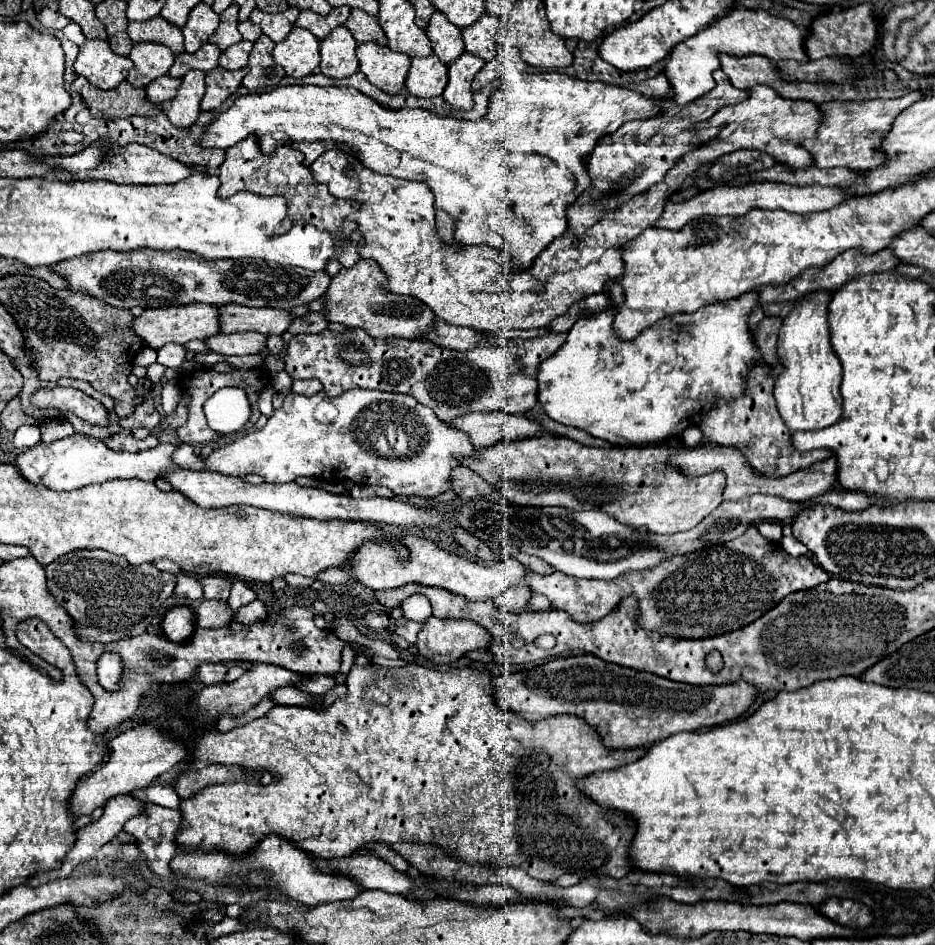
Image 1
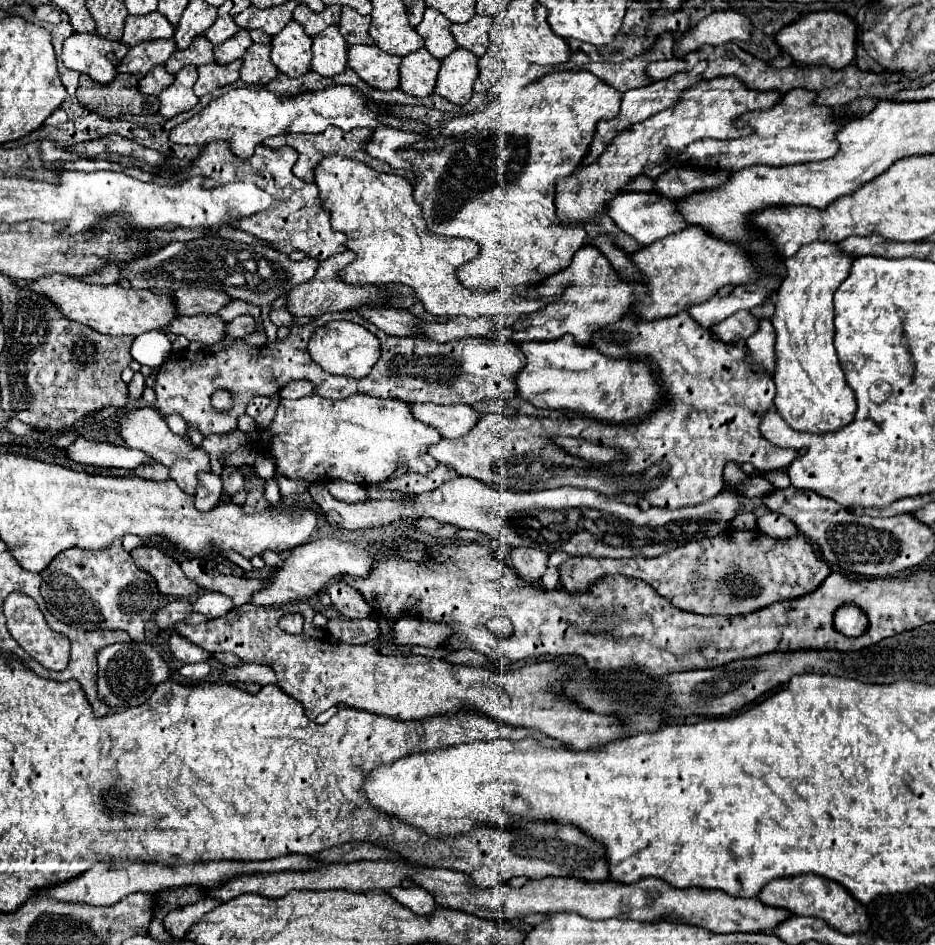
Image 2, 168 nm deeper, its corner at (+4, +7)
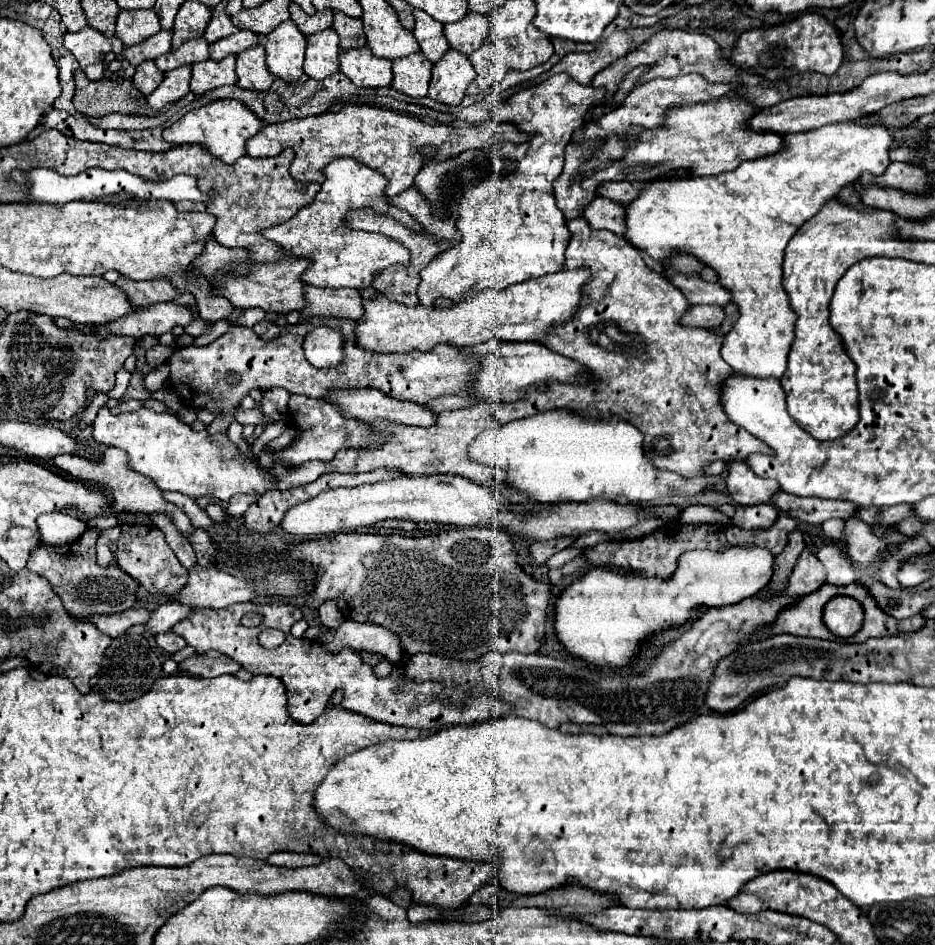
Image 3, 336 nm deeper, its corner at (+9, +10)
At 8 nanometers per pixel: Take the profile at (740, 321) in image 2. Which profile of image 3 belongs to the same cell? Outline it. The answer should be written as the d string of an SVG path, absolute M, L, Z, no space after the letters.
M691 306L689 316L685 316L685 324L691 326L703 326L703 328L719 328L721 322L725 320L723 308L717 306Z

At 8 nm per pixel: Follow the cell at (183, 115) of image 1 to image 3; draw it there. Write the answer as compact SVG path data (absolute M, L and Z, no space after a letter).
M181 66L167 72L157 90L147 96L149 106L153 110L161 110L171 102L181 100L183 96L189 94L189 80L191 80L191 66Z

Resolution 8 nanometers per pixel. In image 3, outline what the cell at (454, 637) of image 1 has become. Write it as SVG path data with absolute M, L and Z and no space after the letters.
M345 620L337 630L321 634L319 640L325 642L331 652L349 646L355 652L377 652L395 664L401 662L401 638L393 630L387 630L383 626Z

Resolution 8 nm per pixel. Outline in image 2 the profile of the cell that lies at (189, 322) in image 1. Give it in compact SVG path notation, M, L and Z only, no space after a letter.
M48 275L38 281L20 281L16 279L16 285L26 287L46 299L50 299L66 319L72 319L76 323L88 325L98 333L104 335L132 335L138 337L144 331L160 331L176 317L176 305L170 299L170 295L154 295L148 289L124 289L120 285L90 285L84 283L78 277L68 275Z

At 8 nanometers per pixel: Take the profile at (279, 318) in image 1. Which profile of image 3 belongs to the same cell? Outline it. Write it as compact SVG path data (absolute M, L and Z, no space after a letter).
M119 278L117 284L123 288L123 292L133 300L135 306L153 306L159 302L173 302L181 292L165 280L149 280L149 282L135 282L127 278Z

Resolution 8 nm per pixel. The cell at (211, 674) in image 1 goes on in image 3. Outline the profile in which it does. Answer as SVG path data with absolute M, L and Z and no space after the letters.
M173 632L157 634L155 638L157 638L157 646L161 646L161 648L163 648L165 652L169 652L169 654L173 654L173 652L179 652L181 648L185 648L185 646L187 646L187 642L185 642L181 636L173 634Z

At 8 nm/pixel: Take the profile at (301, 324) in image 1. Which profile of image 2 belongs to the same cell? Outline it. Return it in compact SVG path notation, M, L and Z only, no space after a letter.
M280 307L280 309L272 309L270 311L270 321L276 325L276 327L282 327L282 325L286 325L286 327L290 327L292 325L292 315L288 315L288 311L286 311L286 307Z

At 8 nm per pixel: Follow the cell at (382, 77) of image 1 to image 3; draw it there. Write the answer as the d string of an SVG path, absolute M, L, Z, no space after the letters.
M369 46L343 50L339 56L341 72L361 88L379 88L379 86L391 86L393 72L391 72L391 60L377 58Z

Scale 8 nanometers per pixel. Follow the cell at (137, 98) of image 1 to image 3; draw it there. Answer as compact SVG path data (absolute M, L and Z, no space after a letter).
M75 70L73 74L77 90L73 96L73 106L81 114L89 114L91 118L101 118L113 112L121 114L145 114L151 116L153 110L147 104L147 98L133 86L131 80L113 82L101 78L97 82L87 80L83 70Z

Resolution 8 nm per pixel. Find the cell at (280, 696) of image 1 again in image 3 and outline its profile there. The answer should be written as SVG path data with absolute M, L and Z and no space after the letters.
M215 650L187 658L179 664L179 668L193 676L203 676L203 678L215 678L221 674L237 674L237 670L241 670L241 666L235 660Z

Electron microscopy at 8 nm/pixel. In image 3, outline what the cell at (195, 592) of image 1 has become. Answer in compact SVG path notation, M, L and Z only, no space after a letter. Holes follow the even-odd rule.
M119 524L115 528L107 528L101 532L97 540L97 560L101 566L111 564L115 560L123 572L133 576L141 586L153 594L177 594L187 586L189 572L179 564L177 556L165 542L165 536L159 528L141 526L141 524ZM109 542L117 542L117 554L109 552Z

